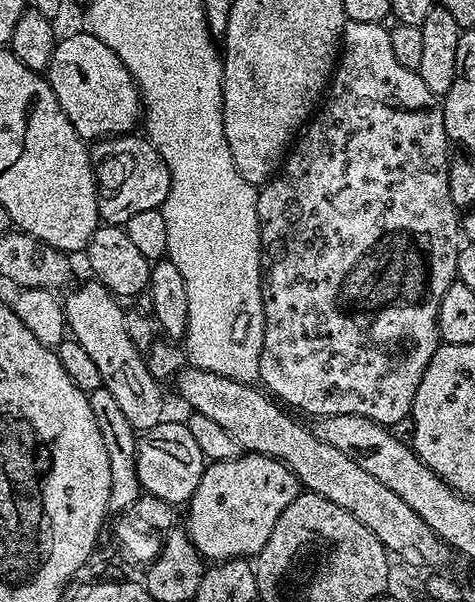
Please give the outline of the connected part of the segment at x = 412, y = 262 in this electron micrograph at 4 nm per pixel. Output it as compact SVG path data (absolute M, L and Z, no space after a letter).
M346 20L345 32L341 36L343 47L319 111L308 121L307 127L292 145L277 175L257 193L257 217L261 227L261 297L265 303L265 333L263 354L259 358L259 380L282 405L290 409L298 408L306 412L309 418L355 414L371 418L376 424L392 426L412 413L415 390L419 390L423 370L427 370L439 346L439 302L443 302L447 286L457 280L459 212L451 202L451 186L447 184L451 141L443 126L442 101L431 90L427 90L427 85L416 70L402 66L395 59L391 50L391 31L385 27L384 23Z

